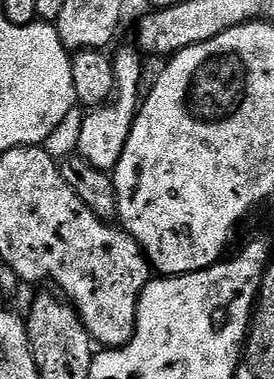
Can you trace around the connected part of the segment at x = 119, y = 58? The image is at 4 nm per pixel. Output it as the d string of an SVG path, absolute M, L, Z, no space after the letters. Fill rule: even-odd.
M136 48L121 49L111 57L115 79L117 80L117 94L108 103L94 108L93 113L84 118L82 131L79 136L79 143L76 152L91 167L112 171L119 163L123 155L123 147L127 147L127 135L131 135L133 120L137 118L139 108L139 94L141 89L141 60L142 54ZM137 92L138 97L137 97Z

